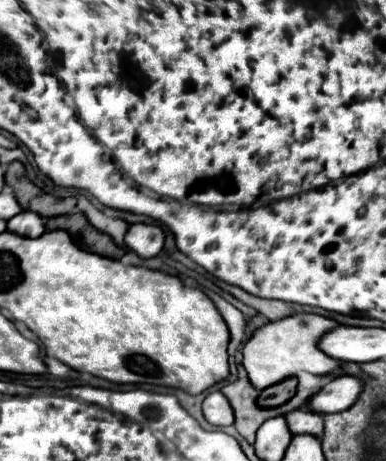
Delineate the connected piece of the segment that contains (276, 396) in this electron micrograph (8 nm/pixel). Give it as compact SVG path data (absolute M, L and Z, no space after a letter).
M289 377L273 387L267 387L259 393L257 397L257 405L259 407L279 407L283 403L287 403L293 395L295 395L295 389L297 389L297 379L295 377Z

